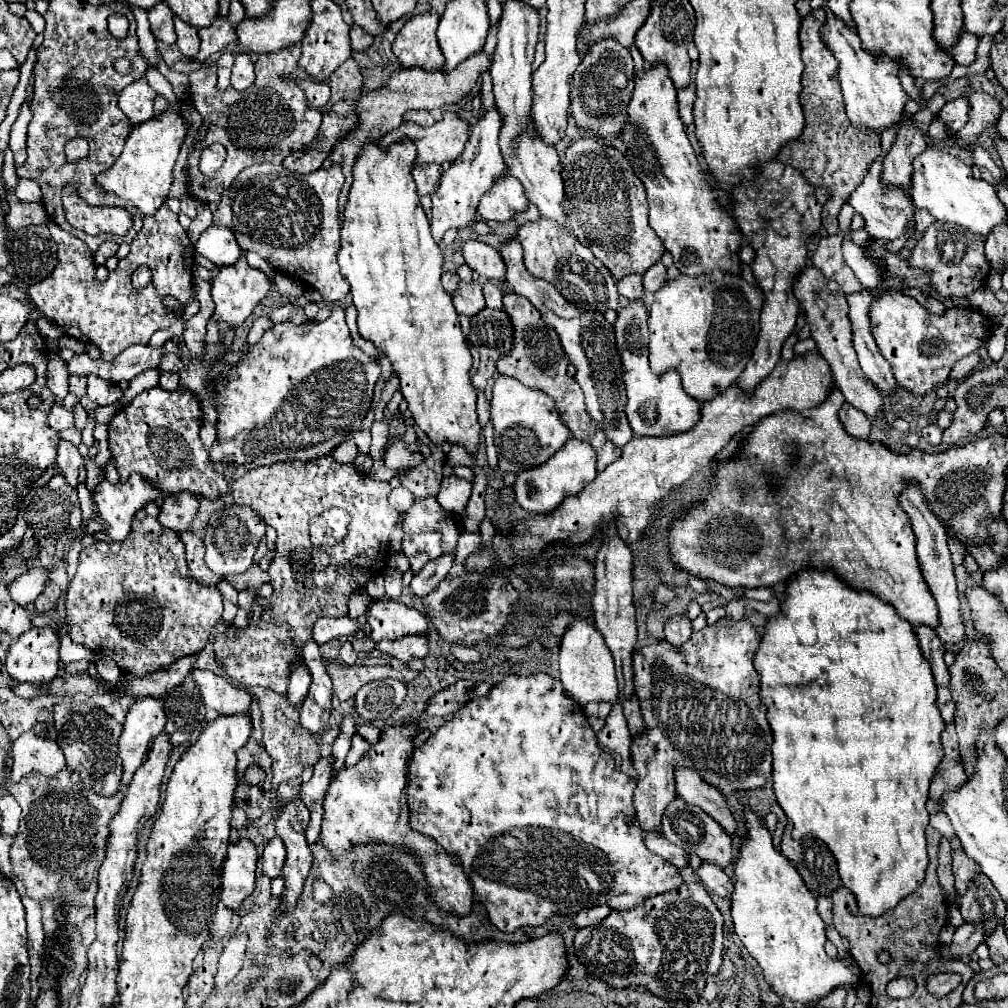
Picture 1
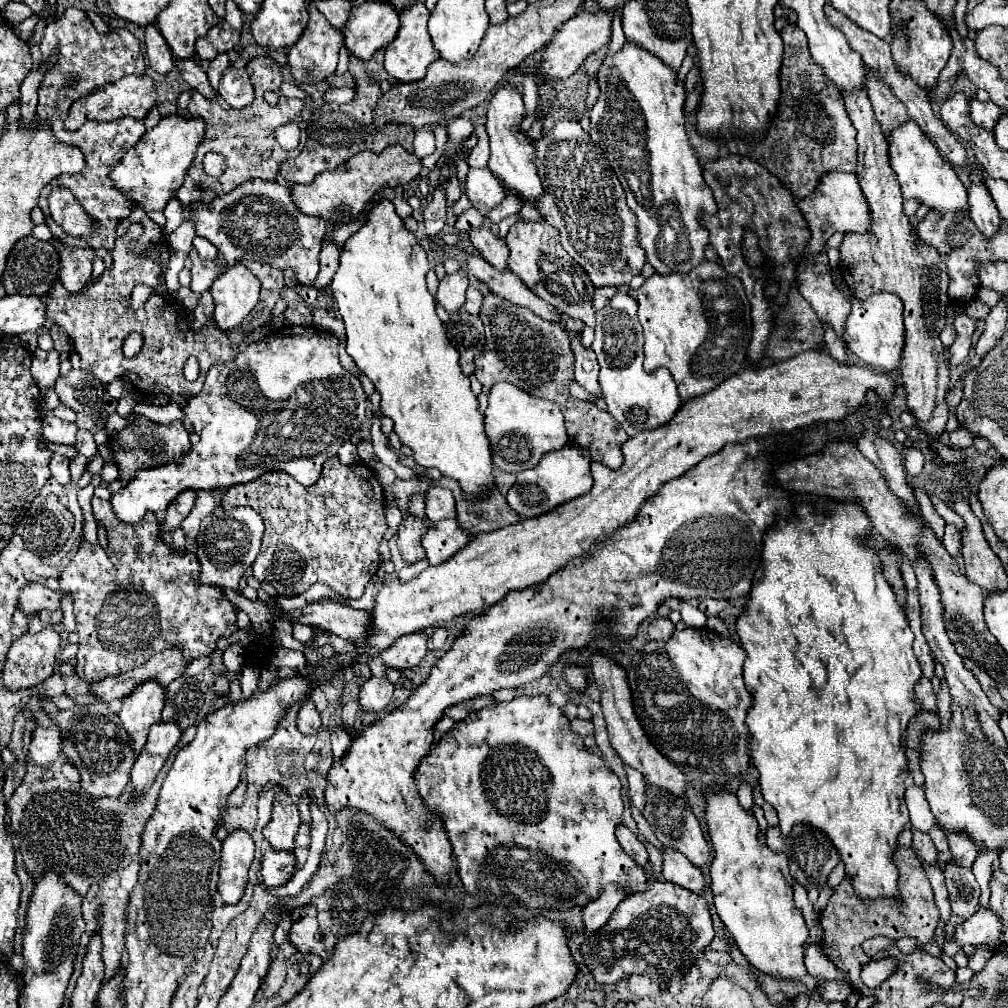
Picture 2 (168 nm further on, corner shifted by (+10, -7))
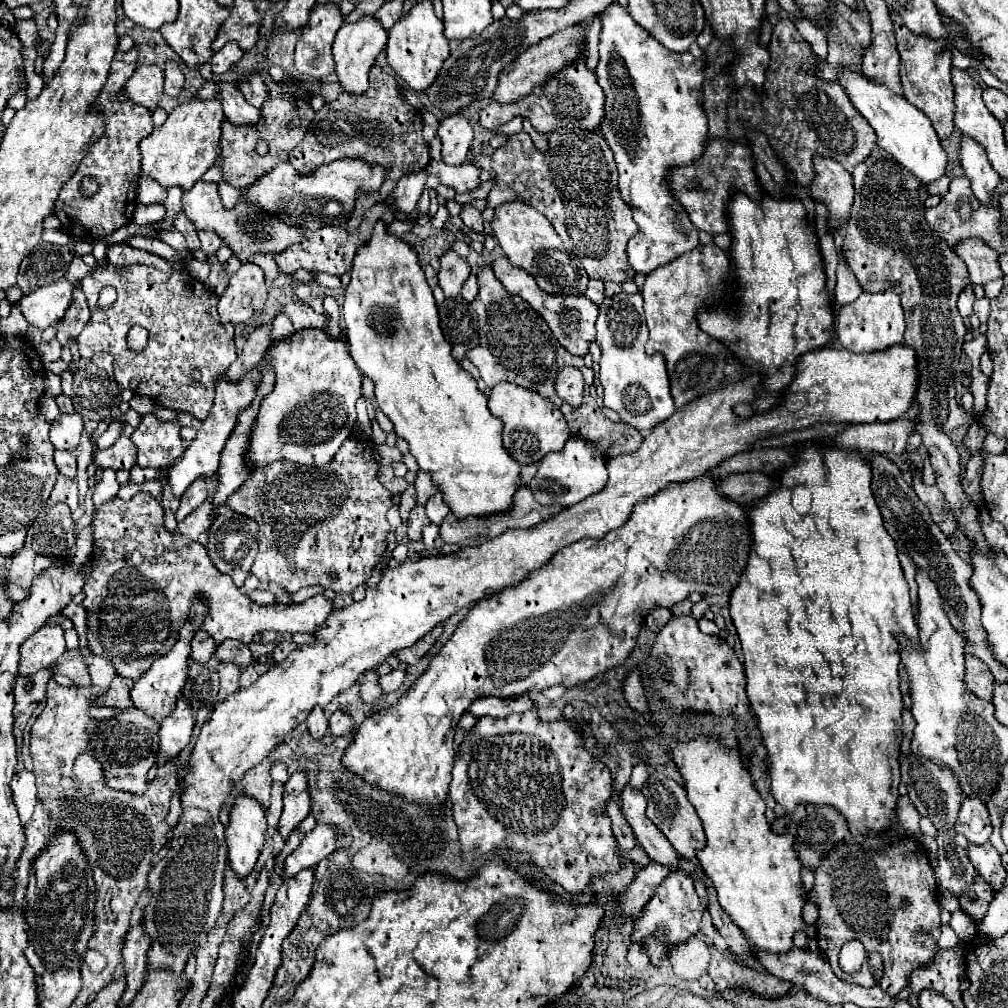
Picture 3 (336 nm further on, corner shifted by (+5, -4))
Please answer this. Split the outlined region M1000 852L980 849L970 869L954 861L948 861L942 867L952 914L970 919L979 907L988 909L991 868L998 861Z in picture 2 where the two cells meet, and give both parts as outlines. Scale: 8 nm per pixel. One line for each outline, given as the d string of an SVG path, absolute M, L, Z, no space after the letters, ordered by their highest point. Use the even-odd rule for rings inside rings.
M980 849L975 862L972 864L972 868L970 868L980 887L980 907L985 909L989 907L989 881L991 879L992 864L998 861L1000 852L1001 850L996 849Z
M948 861L942 867L951 913L970 919L980 907L980 887L972 870Z

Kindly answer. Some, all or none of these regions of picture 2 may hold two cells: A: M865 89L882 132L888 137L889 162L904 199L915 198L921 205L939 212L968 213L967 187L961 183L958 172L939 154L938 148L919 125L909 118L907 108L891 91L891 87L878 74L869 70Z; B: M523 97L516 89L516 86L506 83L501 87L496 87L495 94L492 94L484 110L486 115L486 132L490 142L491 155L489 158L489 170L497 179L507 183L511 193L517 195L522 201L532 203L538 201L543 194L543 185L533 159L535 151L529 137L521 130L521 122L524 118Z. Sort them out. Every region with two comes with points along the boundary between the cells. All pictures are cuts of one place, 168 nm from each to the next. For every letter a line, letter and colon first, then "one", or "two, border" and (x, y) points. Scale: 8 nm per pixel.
A: two, border (910, 119), (892, 128), (889, 131), (888, 137)
B: one

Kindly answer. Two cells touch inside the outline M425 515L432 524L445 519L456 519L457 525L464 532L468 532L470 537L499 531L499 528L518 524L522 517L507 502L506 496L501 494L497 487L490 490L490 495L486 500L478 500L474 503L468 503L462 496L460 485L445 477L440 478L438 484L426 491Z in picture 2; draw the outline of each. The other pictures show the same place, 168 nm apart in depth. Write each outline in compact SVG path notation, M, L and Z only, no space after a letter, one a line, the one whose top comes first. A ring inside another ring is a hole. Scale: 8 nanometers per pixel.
M442 477L438 484L441 488L451 490L455 499L457 525L468 532L470 537L499 531L499 528L518 524L522 520L521 515L511 508L506 496L497 487L490 490L486 500L468 503L462 496L462 488L453 479Z
M439 484L426 491L425 515L432 524L445 519L456 519L455 499L451 490L441 488Z

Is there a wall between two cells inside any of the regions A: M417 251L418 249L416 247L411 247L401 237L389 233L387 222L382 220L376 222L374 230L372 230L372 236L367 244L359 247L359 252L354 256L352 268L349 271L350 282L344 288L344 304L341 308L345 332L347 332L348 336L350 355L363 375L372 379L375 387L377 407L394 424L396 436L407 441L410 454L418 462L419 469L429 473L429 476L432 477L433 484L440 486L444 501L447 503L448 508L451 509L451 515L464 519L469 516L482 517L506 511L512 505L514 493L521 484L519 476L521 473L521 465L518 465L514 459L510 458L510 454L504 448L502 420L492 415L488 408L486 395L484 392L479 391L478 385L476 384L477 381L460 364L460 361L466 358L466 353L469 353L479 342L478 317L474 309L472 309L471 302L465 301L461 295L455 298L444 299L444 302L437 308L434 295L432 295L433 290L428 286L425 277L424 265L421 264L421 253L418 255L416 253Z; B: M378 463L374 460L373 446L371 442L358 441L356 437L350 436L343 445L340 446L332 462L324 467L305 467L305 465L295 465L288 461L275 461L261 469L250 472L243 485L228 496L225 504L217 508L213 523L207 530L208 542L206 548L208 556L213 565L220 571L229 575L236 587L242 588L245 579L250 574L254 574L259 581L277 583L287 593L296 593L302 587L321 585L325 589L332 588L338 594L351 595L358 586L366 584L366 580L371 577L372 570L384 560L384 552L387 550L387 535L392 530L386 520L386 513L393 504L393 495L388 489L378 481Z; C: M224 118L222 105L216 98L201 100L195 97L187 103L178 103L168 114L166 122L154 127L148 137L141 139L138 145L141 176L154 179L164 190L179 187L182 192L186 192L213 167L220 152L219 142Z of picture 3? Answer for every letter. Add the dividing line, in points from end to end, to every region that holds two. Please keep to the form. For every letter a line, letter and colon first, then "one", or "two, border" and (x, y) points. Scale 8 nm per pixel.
A: two, border (439, 308), (439, 325), (443, 336), (451, 346), (451, 355), (459, 362)
B: two, border (225, 505), (241, 515), (248, 515), (259, 528), (255, 558), (249, 568), (251, 573)
C: one

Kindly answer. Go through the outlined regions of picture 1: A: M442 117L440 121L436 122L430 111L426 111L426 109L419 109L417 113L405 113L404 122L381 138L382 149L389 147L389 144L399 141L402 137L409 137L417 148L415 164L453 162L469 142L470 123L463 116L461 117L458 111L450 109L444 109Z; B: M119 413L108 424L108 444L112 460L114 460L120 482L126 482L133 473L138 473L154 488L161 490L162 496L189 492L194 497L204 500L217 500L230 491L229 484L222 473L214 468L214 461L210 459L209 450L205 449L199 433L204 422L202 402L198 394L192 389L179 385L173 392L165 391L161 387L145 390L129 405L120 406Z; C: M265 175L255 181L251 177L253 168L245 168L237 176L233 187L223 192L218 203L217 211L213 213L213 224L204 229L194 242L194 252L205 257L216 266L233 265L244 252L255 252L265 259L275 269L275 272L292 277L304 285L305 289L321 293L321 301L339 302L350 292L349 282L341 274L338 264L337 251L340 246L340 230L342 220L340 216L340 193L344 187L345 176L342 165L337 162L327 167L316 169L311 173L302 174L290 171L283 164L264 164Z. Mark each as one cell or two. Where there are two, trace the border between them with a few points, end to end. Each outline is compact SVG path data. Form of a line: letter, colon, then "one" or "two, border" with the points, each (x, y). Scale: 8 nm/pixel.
A: two, border (404, 121), (413, 120), (423, 126), (435, 122)
B: one
C: two, border (213, 224), (227, 226), (234, 234), (236, 243), (243, 252)

